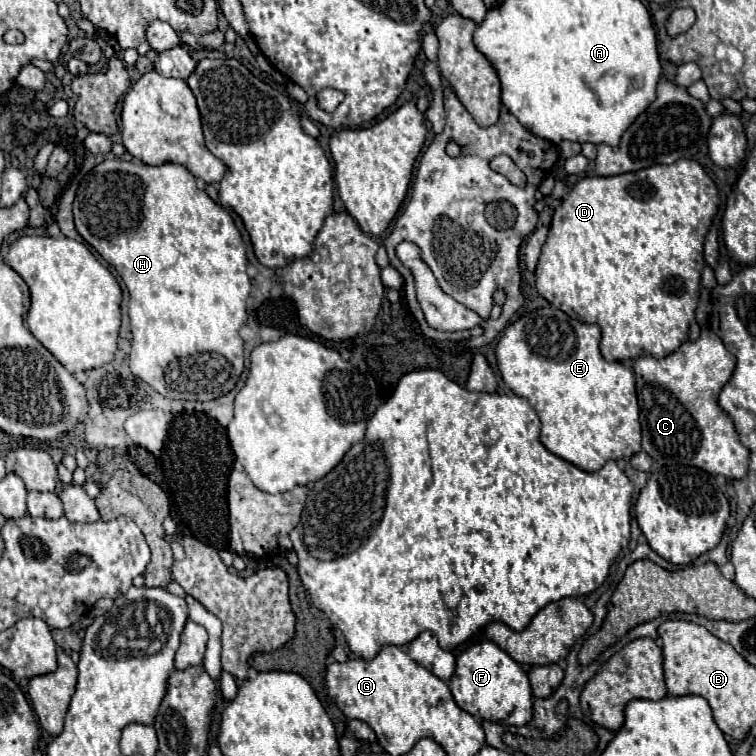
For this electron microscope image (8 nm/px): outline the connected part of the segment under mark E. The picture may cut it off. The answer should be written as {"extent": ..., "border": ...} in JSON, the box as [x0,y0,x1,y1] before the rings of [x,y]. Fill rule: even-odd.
{"extent":[497,307,641,473],"border":[[[543,307],[511,323],[497,343],[497,365],[507,387],[525,397],[541,419],[541,443],[557,457],[573,463],[581,471],[595,473],[607,461],[633,457],[641,451],[641,423],[635,395],[633,369],[623,363],[609,363],[599,353],[601,329],[571,319],[557,307]]]}

